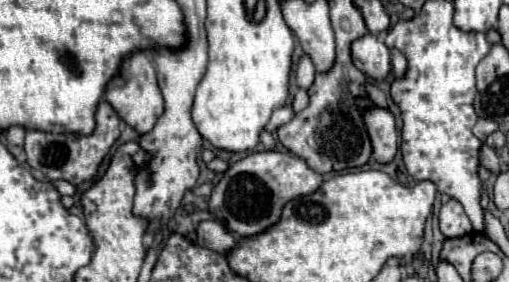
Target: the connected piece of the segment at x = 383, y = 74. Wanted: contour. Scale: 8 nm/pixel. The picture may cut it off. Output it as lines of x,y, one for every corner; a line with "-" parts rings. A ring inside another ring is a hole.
371,33
351,45
351,55
355,67
359,67
371,79
383,81
391,73
389,49

